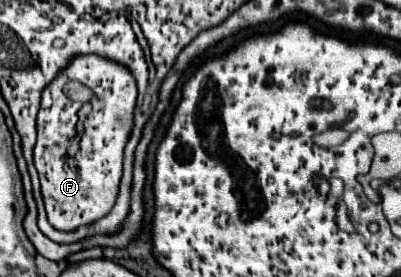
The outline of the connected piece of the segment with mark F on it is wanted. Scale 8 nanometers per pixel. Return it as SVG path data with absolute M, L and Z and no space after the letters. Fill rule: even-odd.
M76 55L42 91L40 109L36 117L36 147L34 165L40 177L42 199L52 227L60 231L72 231L84 223L92 223L104 217L118 195L118 183L122 175L122 151L132 127L132 111L136 105L136 79L132 71L108 57L100 55ZM66 81L80 81L88 85L96 97L92 99L92 111L84 123L84 135L76 153L74 167L66 165L66 147L70 145L70 123L78 121L80 103L70 101L64 95Z

